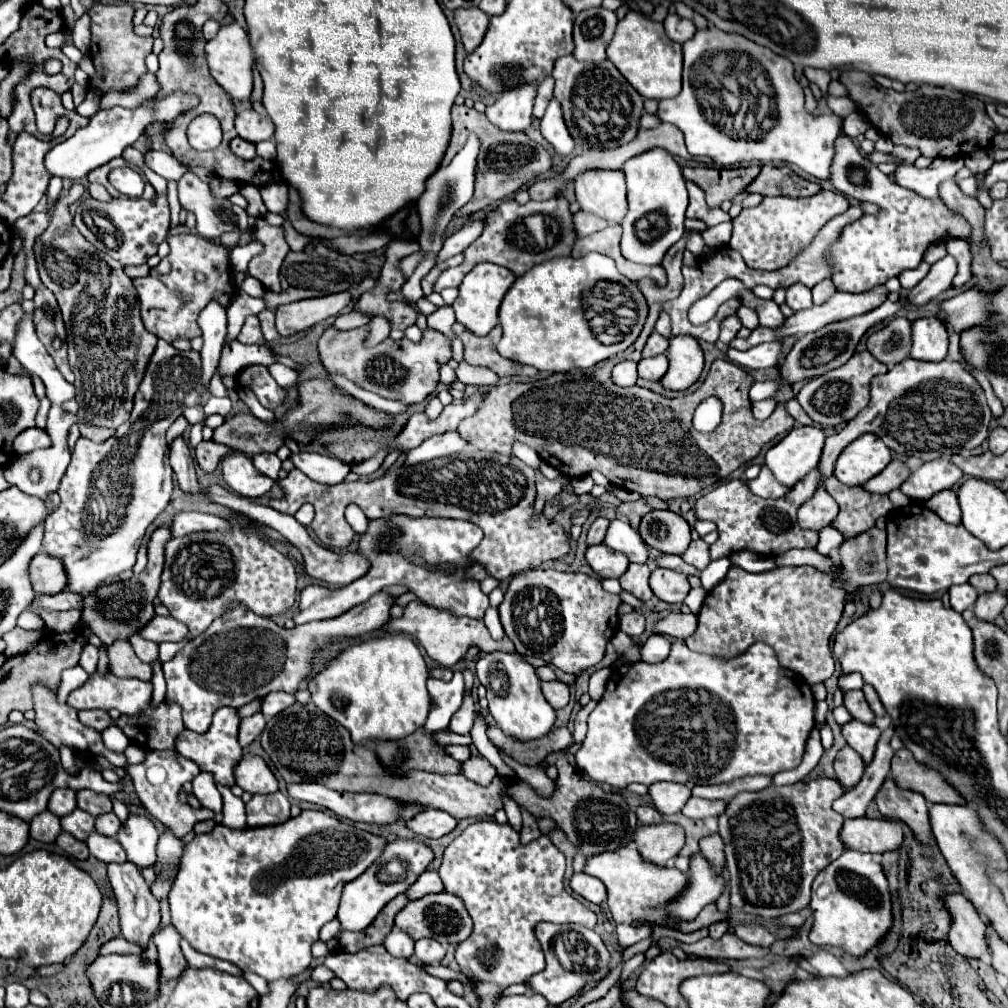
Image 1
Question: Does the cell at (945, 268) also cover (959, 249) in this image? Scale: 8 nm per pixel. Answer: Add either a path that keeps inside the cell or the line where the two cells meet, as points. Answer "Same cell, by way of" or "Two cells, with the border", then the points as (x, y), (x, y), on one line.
Two cells, with the border (948, 254), (954, 257), (954, 259), (956, 259), (957, 261), (957, 273), (953, 280), (953, 286)

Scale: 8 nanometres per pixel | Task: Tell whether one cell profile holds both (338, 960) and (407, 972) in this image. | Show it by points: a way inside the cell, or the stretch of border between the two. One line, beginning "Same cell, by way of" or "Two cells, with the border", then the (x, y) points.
Same cell, by way of (371, 963)

